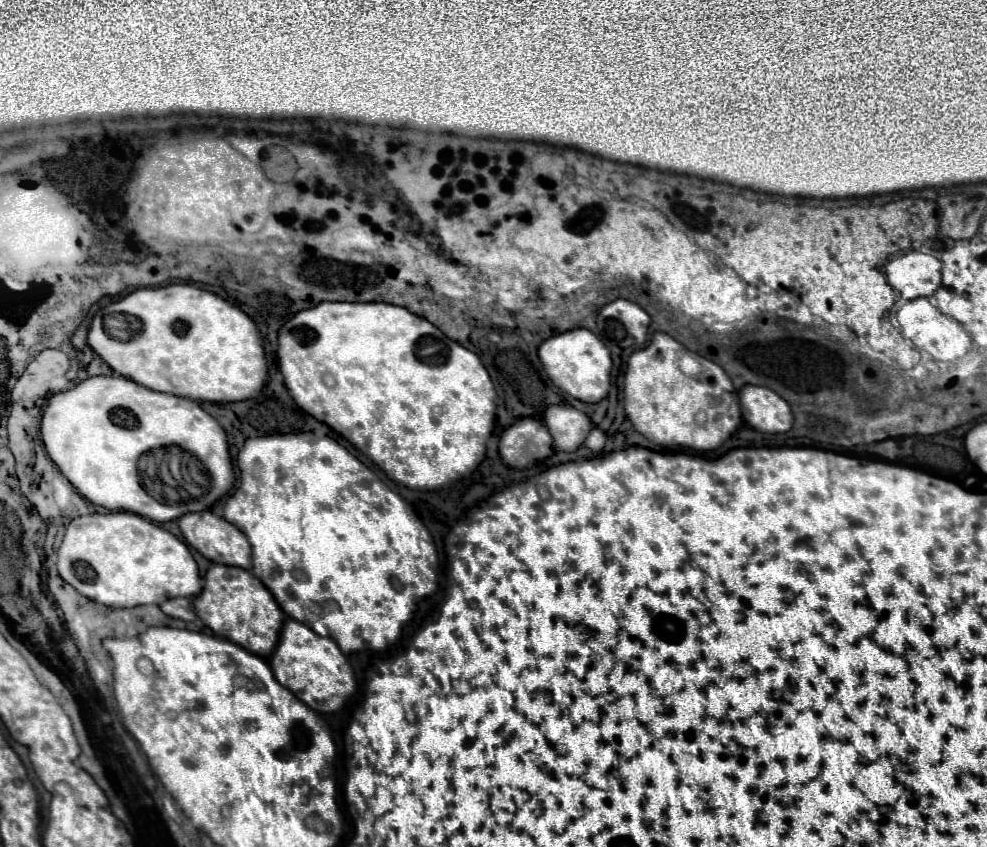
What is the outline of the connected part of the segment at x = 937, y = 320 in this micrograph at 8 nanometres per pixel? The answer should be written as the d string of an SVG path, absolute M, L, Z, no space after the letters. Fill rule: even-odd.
M919 297L913 301L905 301L905 305L897 311L897 321L901 325L901 331L907 339L913 341L913 345L919 351L925 351L927 355L933 357L933 361L955 361L959 357L963 357L969 347L971 347L971 337L969 333L963 329L963 325L951 317L945 317L935 305L931 305L929 299Z

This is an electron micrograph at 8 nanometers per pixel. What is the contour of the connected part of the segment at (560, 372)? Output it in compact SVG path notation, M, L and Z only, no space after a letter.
M573 329L549 337L539 347L539 359L549 379L567 395L583 403L599 403L607 397L611 379L611 355L609 349L589 329Z

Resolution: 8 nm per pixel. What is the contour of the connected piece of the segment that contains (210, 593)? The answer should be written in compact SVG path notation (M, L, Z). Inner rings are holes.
M213 563L205 575L203 591L199 593L199 597L195 597L193 605L199 619L217 637L233 641L243 649L249 649L249 653L257 653L259 657L273 653L281 625L285 623L285 613L281 611L269 589L265 589L265 585L257 581L257 577L241 567Z

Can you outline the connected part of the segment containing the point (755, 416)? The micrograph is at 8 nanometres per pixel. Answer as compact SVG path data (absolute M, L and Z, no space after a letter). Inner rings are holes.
M745 385L739 391L741 413L747 425L761 433L785 433L793 425L793 413L785 399L767 387Z

